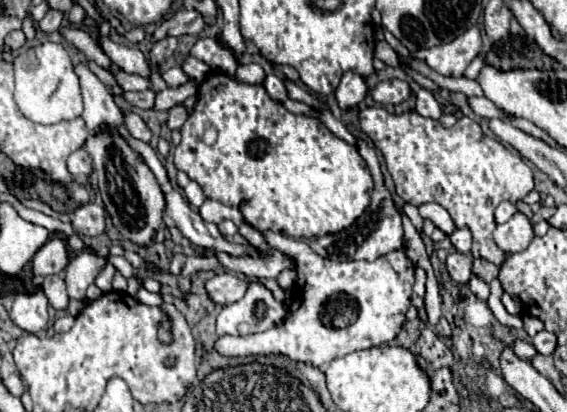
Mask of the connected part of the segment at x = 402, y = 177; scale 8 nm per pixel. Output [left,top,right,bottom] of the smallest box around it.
[360,106,534,266]

